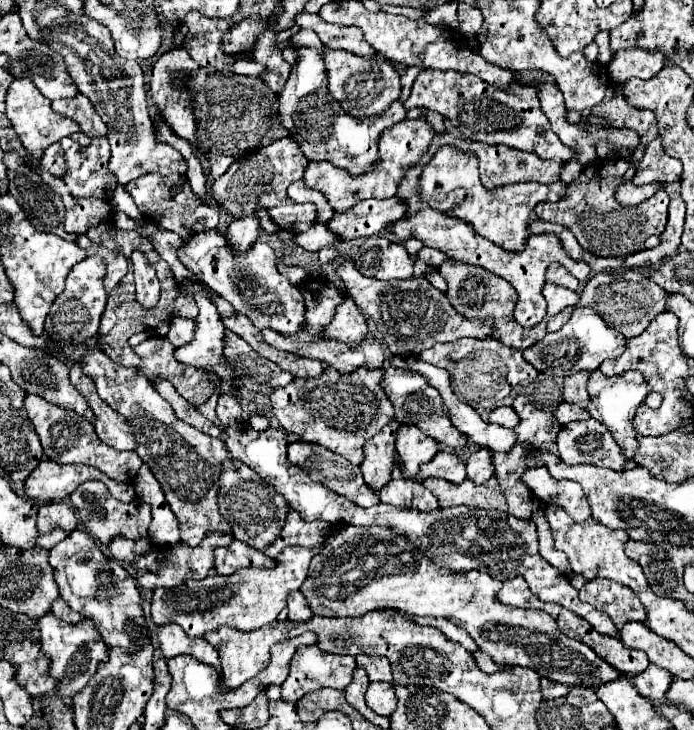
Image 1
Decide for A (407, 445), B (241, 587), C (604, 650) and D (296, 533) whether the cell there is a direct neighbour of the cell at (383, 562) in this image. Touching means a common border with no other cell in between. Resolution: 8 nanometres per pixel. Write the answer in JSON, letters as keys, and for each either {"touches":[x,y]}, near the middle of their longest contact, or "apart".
{"A":"apart","B":{"touches":[308,567]},"C":{"touches":[607,661]},"D":{"touches":[328,536]}}

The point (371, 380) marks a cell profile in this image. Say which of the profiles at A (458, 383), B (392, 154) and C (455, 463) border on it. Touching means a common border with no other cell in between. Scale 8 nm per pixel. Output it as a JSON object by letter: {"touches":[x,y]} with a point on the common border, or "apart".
{"A":"apart","B":"apart","C":"apart"}

